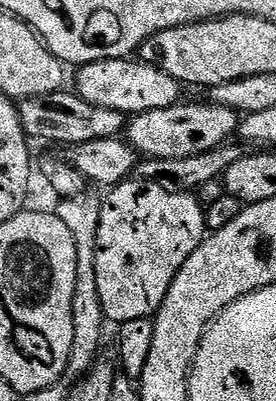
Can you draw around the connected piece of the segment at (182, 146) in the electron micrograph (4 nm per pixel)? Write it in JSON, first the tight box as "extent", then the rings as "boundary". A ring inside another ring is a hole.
{"extent":[126,103,240,161],"boundary":[[[205,103],[174,107],[162,107],[162,111],[137,113],[127,122],[126,140],[141,158],[154,161],[186,159],[190,155],[202,155],[214,147],[225,144],[228,137],[240,128],[240,117],[230,107]]]}

